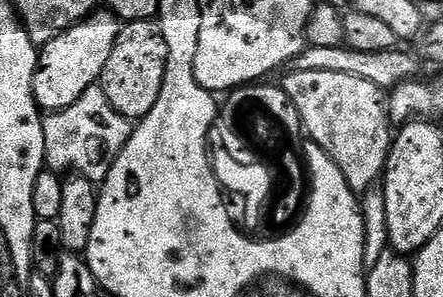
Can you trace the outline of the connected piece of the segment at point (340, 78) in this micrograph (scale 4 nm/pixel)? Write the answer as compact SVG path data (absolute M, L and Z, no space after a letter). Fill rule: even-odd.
M294 69L288 71L288 75L281 80L281 86L283 92L289 97L289 101L297 105L302 130L304 132L307 130L306 138L316 143L334 161L337 169L341 169L352 191L366 193L372 190L383 178L387 154L391 152L393 142L393 131L389 126L389 113L385 108L384 92L369 81L361 81L361 77L349 77L349 73L317 73Z

